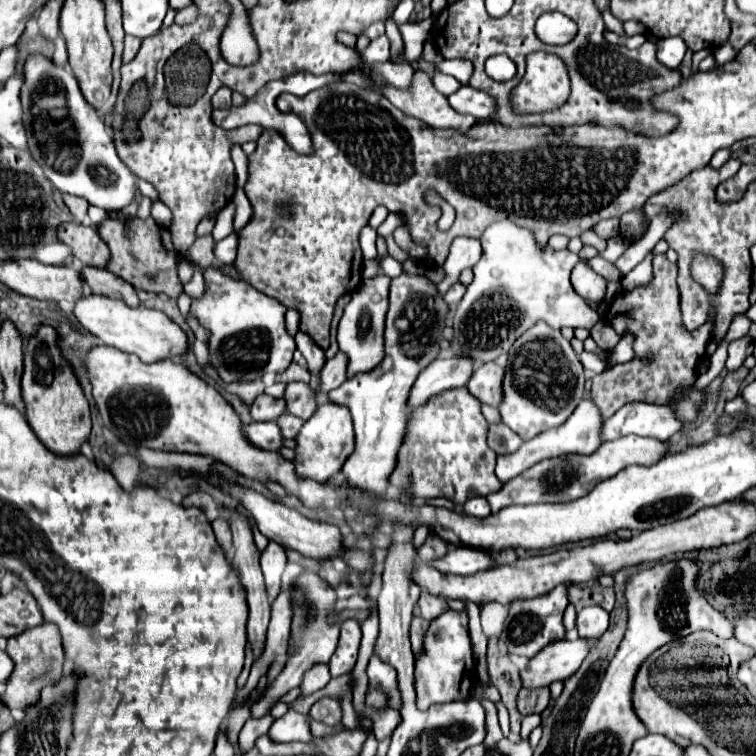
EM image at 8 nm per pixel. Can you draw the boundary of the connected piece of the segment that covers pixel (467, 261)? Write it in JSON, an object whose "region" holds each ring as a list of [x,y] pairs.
{"region":[[[472,237],[455,238],[450,246],[450,255],[446,257],[446,263],[444,263],[446,279],[438,285],[440,293],[446,293],[450,289],[450,285],[458,281],[460,271],[474,267],[481,255],[482,247],[478,239],[472,239]]]}

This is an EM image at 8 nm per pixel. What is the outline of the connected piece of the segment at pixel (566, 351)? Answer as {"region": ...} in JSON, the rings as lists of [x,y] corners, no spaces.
{"region":[[[536,323],[516,339],[508,353],[504,401],[498,407],[502,421],[528,441],[542,431],[562,425],[582,401],[584,385],[584,367],[574,349],[570,349],[570,341],[564,339],[560,331],[544,323]]]}

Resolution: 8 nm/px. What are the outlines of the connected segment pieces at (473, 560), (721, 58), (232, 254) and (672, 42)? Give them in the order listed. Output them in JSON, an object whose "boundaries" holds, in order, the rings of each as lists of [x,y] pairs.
{"boundaries":[[[[454,547],[442,557],[440,561],[434,561],[432,567],[440,569],[442,573],[454,573],[454,575],[470,575],[480,569],[492,569],[496,567],[496,561],[490,551],[480,549],[468,549],[468,547]]],[[[724,43],[724,45],[720,45],[720,47],[716,47],[716,51],[712,51],[712,55],[714,57],[718,57],[716,59],[716,63],[728,63],[728,61],[732,61],[732,59],[736,59],[736,49],[732,49],[732,45],[730,43]]],[[[230,233],[228,237],[224,237],[224,239],[214,243],[214,255],[216,255],[216,259],[220,263],[232,265],[234,259],[236,259],[237,247],[238,237],[236,237],[236,233]]],[[[666,37],[658,41],[656,57],[662,65],[668,65],[670,69],[676,69],[682,63],[684,53],[686,53],[686,45],[680,37]]]]}

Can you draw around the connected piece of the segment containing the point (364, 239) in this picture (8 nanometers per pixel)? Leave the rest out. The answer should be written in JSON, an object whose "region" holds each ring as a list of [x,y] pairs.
{"region":[[[366,225],[360,231],[360,245],[362,245],[362,253],[364,259],[376,259],[376,229],[372,229],[370,225]]]}

